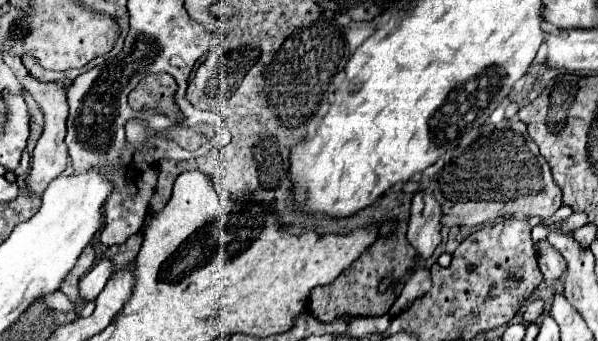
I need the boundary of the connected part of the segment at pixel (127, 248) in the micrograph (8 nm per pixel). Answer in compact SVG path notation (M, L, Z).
M135 234L135 236L131 236L127 242L107 248L107 252L105 252L103 256L111 258L111 260L115 262L115 270L119 270L123 264L127 264L127 262L131 262L131 260L137 258L137 252L139 252L139 248L141 248L141 242L143 242L141 234Z

